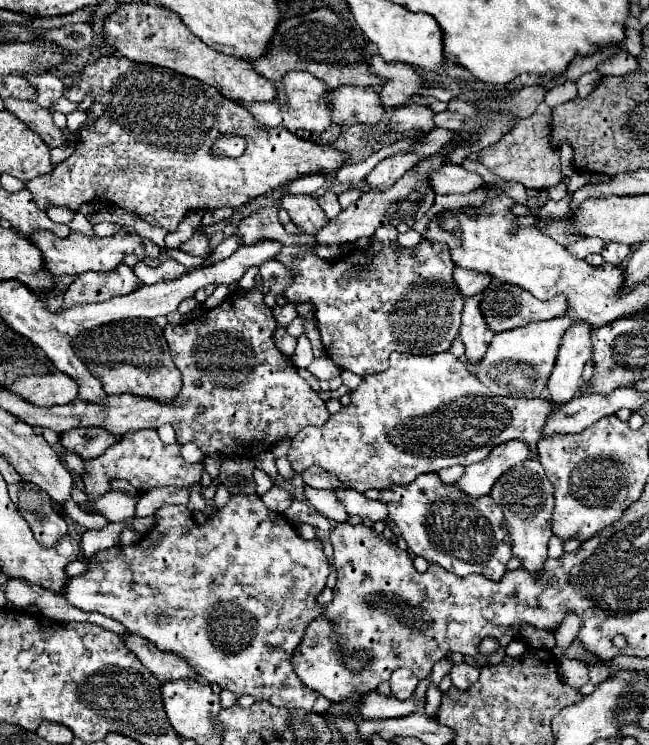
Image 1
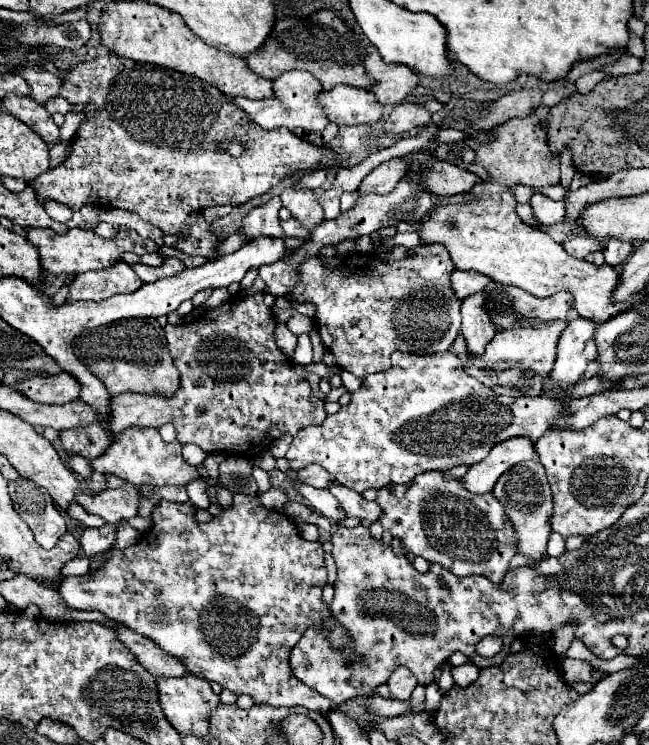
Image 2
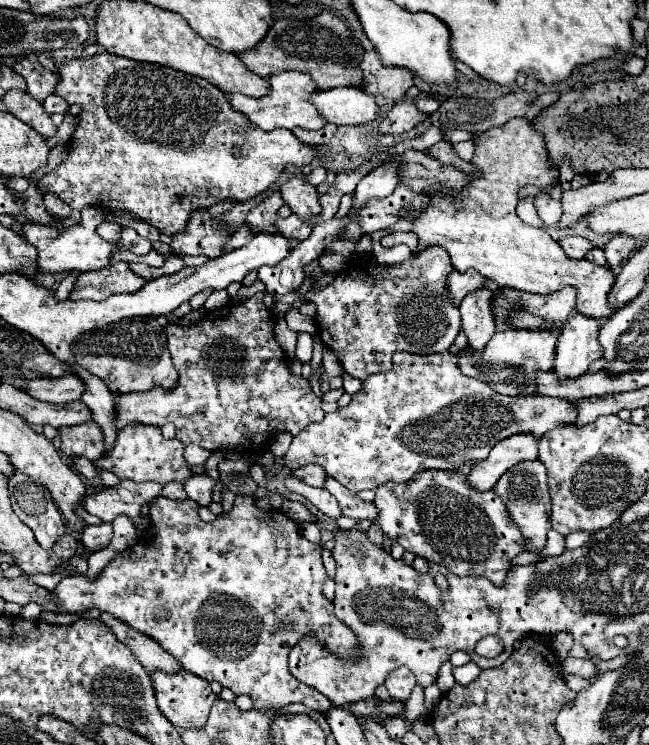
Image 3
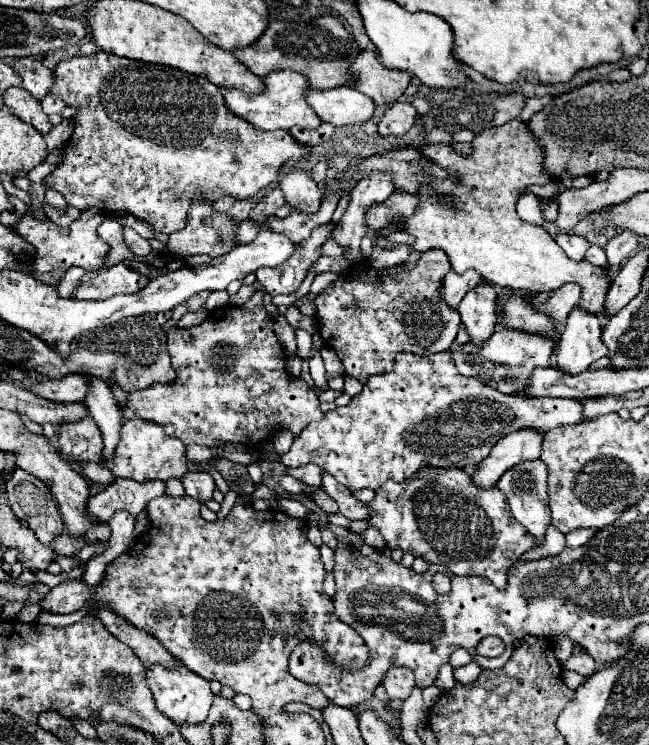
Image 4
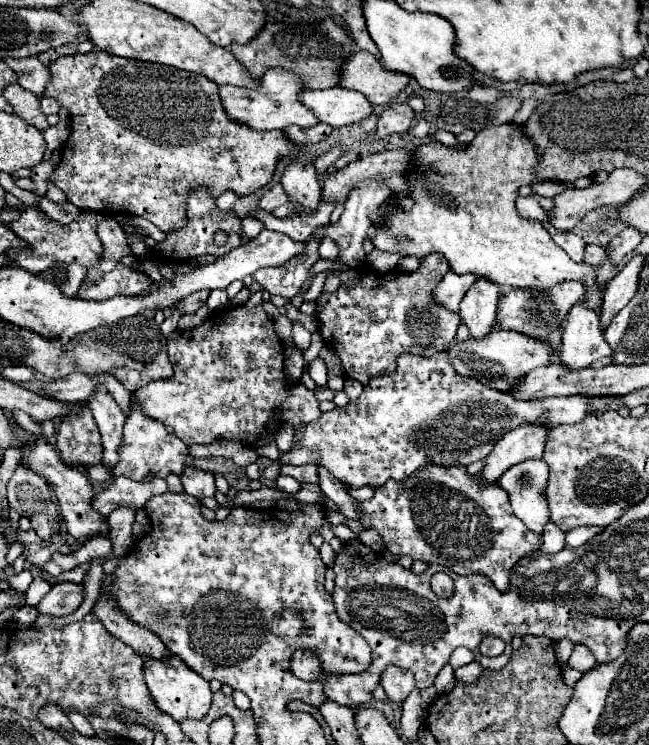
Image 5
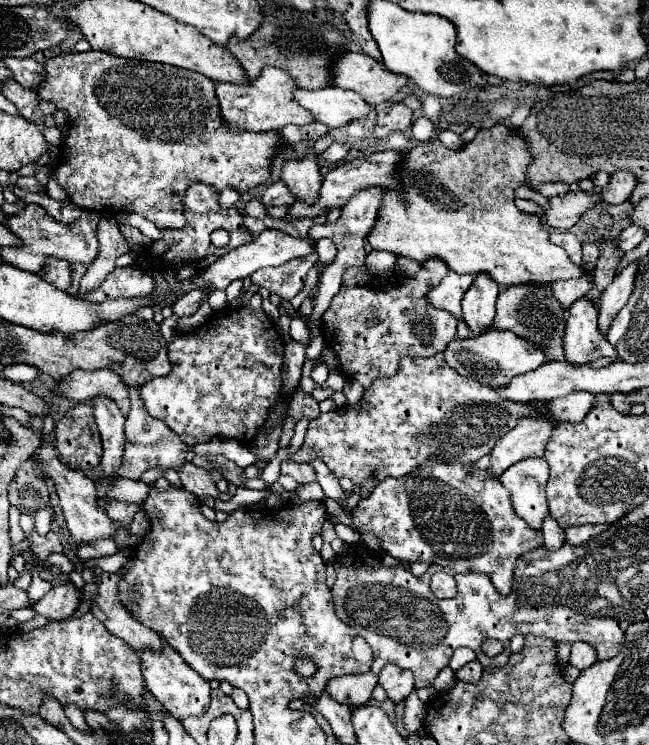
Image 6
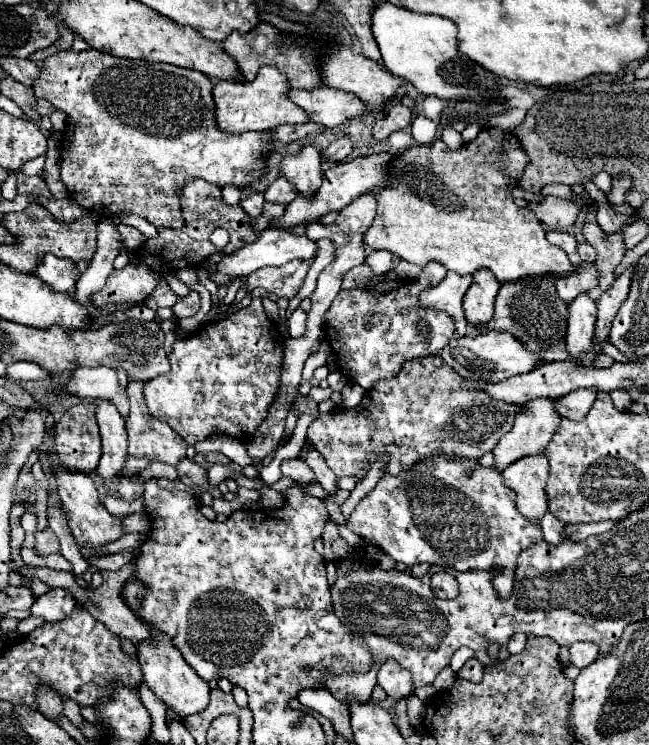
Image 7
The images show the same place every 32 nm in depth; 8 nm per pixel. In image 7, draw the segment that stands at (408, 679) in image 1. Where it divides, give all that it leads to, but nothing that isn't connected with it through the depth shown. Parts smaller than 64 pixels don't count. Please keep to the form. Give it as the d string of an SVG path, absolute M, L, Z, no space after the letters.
M388 660L378 670L378 684L386 690L386 694L394 700L402 700L414 692L412 674L404 670L396 660Z

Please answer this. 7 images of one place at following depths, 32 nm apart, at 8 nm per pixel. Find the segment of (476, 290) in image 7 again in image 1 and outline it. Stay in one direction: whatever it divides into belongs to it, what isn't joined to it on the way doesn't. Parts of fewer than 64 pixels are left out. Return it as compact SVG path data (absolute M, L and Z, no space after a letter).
M468 298L464 312L462 312L462 326L460 326L460 340L466 348L466 360L472 364L478 364L484 358L484 352L492 340L492 330L488 330L488 324L484 316L480 314L480 300Z

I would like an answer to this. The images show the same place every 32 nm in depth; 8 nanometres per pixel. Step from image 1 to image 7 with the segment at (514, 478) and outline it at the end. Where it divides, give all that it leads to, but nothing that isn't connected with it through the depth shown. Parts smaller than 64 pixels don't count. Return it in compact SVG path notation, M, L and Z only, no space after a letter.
M526 456L510 464L502 472L504 484L516 494L516 506L532 524L540 524L542 516L548 512L546 500L546 480L548 480L548 460L544 456Z

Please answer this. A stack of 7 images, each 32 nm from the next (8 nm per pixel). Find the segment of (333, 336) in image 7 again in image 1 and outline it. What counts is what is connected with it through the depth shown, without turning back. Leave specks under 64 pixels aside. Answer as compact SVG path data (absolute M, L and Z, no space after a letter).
M394 226L378 228L370 240L368 250L348 252L338 260L322 260L316 254L308 252L308 246L282 246L280 256L276 256L278 262L292 268L292 284L284 288L284 296L288 300L310 302L314 306L326 354L334 360L336 366L358 376L384 372L388 368L388 356L392 352L448 352L450 344L458 336L466 298L456 292L456 284L452 280L454 264L448 244L422 238L416 246L404 248L396 242L396 238L398 230Z

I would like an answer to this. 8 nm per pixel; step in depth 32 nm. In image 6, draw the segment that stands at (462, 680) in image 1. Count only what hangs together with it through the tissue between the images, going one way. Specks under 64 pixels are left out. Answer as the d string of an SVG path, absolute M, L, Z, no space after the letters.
M472 660L466 666L462 666L460 670L456 670L456 678L464 680L464 682L478 682L480 676L482 676L482 664L478 660Z

